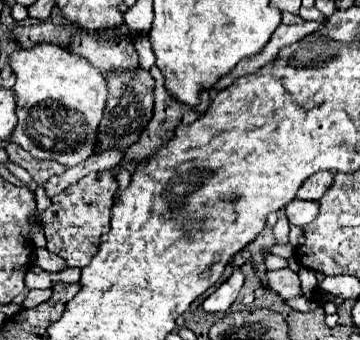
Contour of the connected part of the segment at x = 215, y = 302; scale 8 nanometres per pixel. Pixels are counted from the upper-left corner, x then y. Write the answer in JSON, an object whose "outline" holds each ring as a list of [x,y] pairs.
{"outline":[[[234,271],[210,297],[204,299],[202,307],[208,313],[228,313],[240,293],[242,283],[244,283],[244,275],[240,271]]]}

